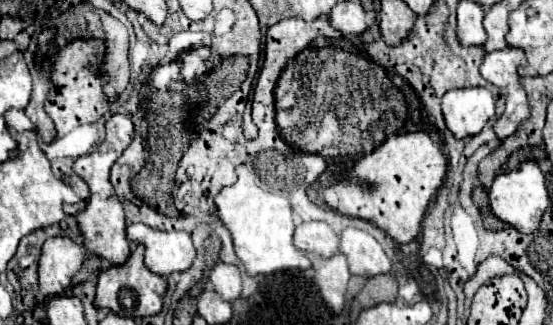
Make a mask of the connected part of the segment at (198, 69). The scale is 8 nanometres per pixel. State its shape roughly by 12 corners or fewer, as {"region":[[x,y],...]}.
{"region":[[189,48],[181,58],[181,76],[193,82],[205,74],[209,48]]}

